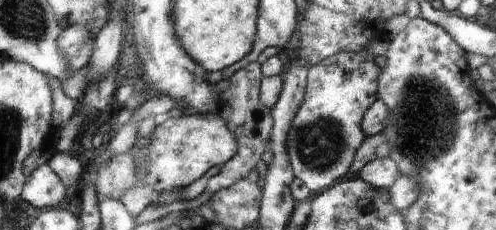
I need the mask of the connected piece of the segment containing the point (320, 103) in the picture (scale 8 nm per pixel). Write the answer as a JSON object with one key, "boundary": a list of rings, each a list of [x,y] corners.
{"boundary":[[[367,48],[356,53],[339,51],[308,68],[304,99],[287,131],[286,149],[294,175],[309,188],[312,195],[328,189],[335,184],[335,180],[347,174],[357,149],[366,137],[360,122],[365,111],[378,99],[380,68],[374,57]]]}

